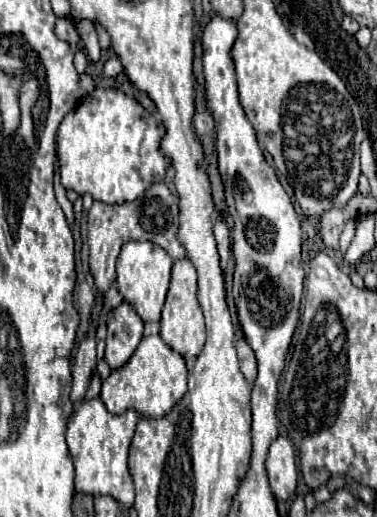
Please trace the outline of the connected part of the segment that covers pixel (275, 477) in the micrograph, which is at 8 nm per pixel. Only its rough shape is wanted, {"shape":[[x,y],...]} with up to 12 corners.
{"shape":[[271,442],[265,468],[275,498],[289,500],[297,486],[295,448]]}

